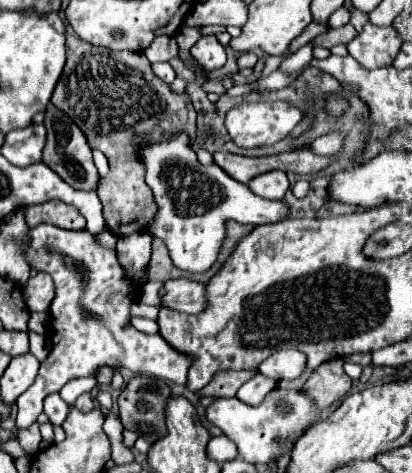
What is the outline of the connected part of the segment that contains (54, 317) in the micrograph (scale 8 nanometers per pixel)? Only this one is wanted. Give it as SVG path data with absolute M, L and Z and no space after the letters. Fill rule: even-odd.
M37 224L33 228L29 228L29 242L25 246L25 260L29 260L31 270L41 270L51 274L53 282L55 282L55 298L51 302L49 314L49 354L47 358L41 362L41 368L37 372L35 382L31 384L31 388L27 388L19 398L17 398L17 428L27 428L31 426L37 416L43 410L43 400L45 396L59 392L69 380L73 378L85 378L85 376L95 376L95 372L101 366L109 366L109 368L127 368L135 374L143 374L143 376L155 376L155 378L163 378L175 384L185 384L187 382L187 368L191 366L191 358L185 354L175 352L161 336L149 336L143 334L139 330L135 330L131 326L131 304L135 302L139 290L147 284L147 272L141 280L133 280L129 276L125 276L123 268L117 262L115 250L109 250L105 246L101 246L95 238L95 234L91 234L87 228L79 230L79 232L71 232L65 228L55 228L53 224ZM63 256L69 256L73 260L73 264L65 264Z

